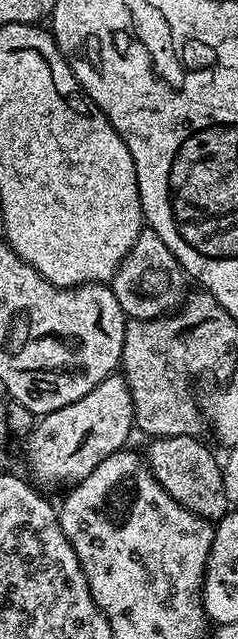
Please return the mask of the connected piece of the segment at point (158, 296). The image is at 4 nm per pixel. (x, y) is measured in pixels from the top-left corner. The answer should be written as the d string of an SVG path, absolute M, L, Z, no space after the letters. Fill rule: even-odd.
M143 228L122 263L116 268L112 289L127 319L161 318L178 309L188 290L185 280L187 281L184 271L176 256L172 256L168 244L164 244L164 240L160 240L154 230Z

